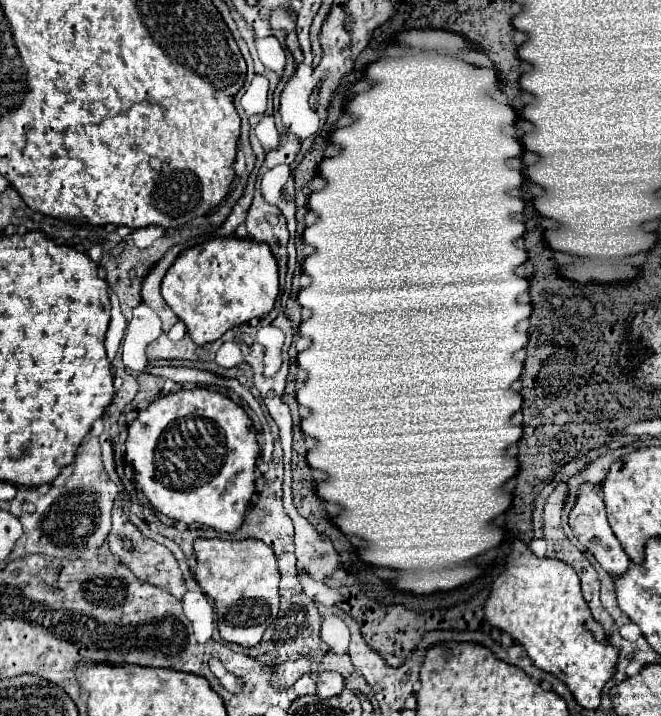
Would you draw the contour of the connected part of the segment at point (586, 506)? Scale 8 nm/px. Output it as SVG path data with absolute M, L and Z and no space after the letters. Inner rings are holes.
M585 484L581 488L581 494L579 494L579 500L569 516L569 524L571 524L571 530L575 534L575 538L595 556L595 560L603 566L603 570L613 576L613 578L619 578L621 574L627 572L629 568L629 558L625 554L625 550L621 548L619 540L613 536L611 532L611 526L607 522L607 516L605 516L605 504L603 504L603 498L599 496L599 490L595 486L589 486Z

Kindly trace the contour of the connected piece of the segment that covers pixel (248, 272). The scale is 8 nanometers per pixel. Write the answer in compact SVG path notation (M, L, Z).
M213 238L209 242L203 242L201 246L195 246L187 252L183 252L175 264L169 268L167 276L161 284L161 294L165 302L171 306L171 310L185 322L187 334L191 340L199 346L215 342L221 338L227 330L249 324L253 318L261 318L269 314L275 306L277 294L279 294L279 276L277 276L277 262L265 244L257 244L251 238Z

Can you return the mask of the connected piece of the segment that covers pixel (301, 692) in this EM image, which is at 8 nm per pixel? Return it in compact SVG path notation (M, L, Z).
M303 674L295 684L293 690L297 692L297 696L307 696L307 694L315 694L315 680L311 674Z

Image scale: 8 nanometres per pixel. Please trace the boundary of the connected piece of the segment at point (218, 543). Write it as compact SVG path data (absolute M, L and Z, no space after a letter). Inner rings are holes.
M195 540L195 580L217 608L217 626L225 642L253 648L279 612L279 570L273 550L261 540Z

